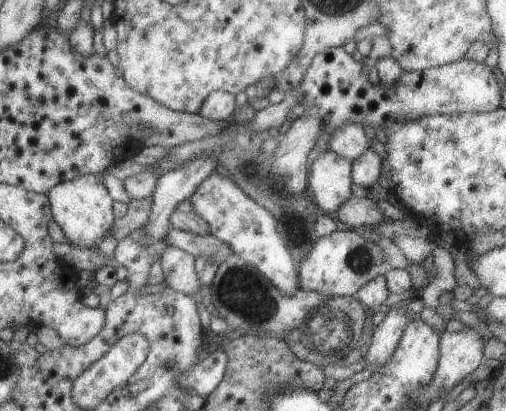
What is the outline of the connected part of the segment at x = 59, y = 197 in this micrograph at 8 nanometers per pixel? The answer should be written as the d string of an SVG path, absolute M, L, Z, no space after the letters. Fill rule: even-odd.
M85 174L77 179L57 184L47 192L53 210L53 218L64 232L68 242L83 249L98 245L113 227L114 199L105 183L105 174Z

